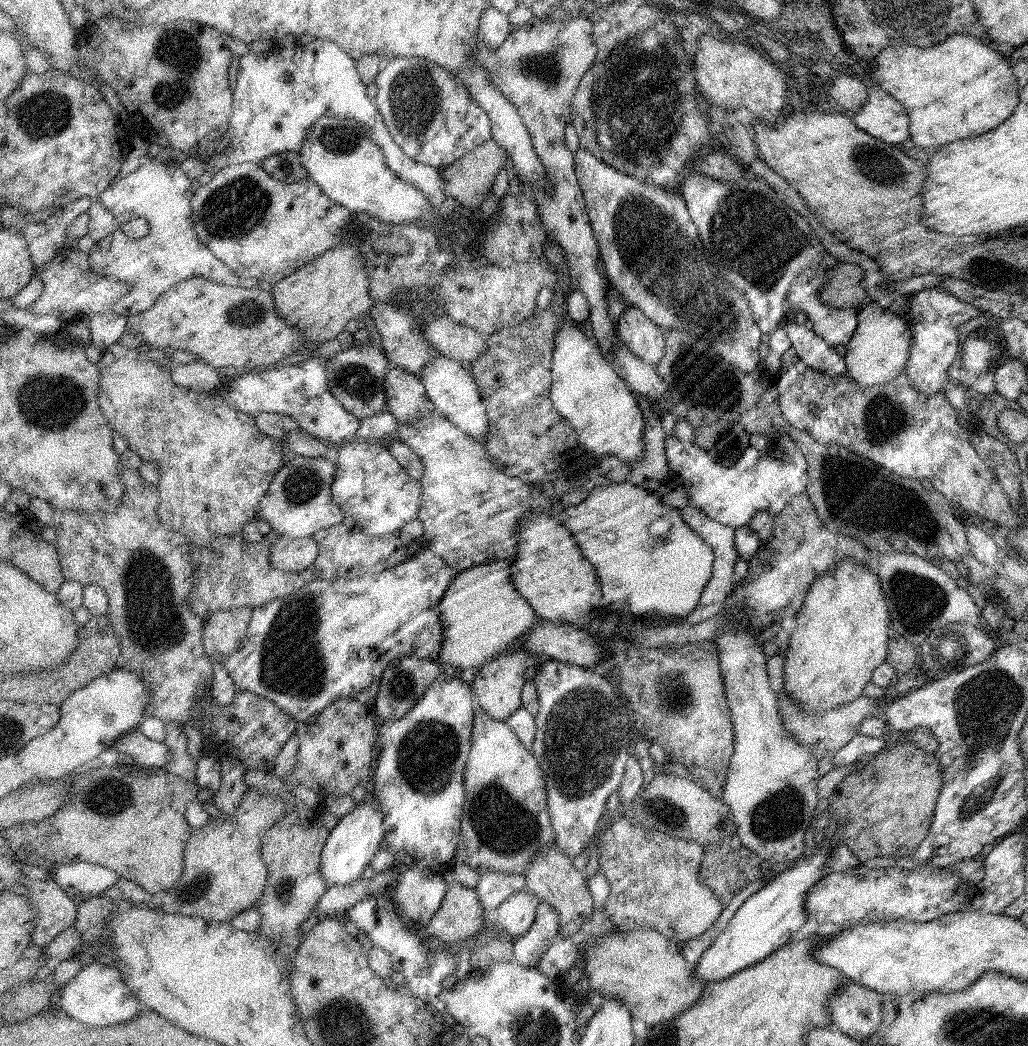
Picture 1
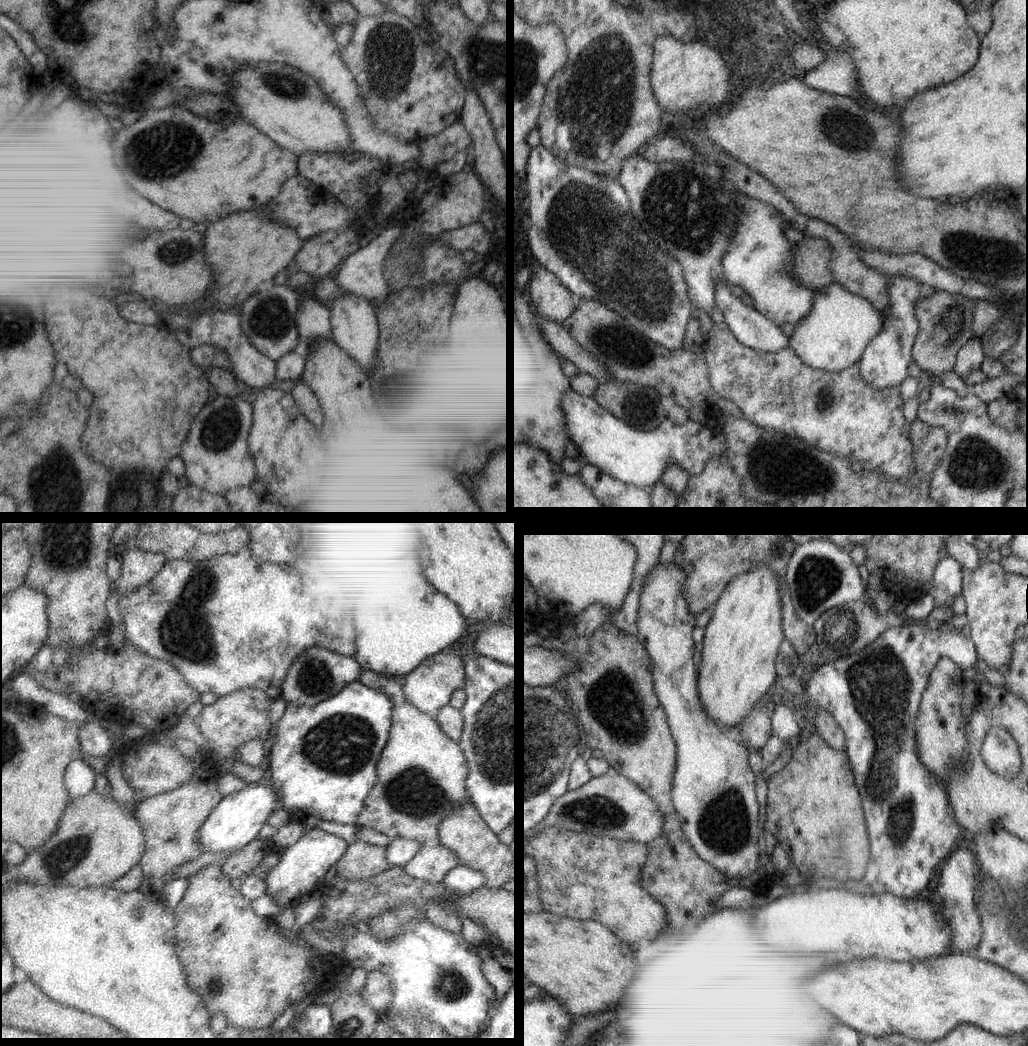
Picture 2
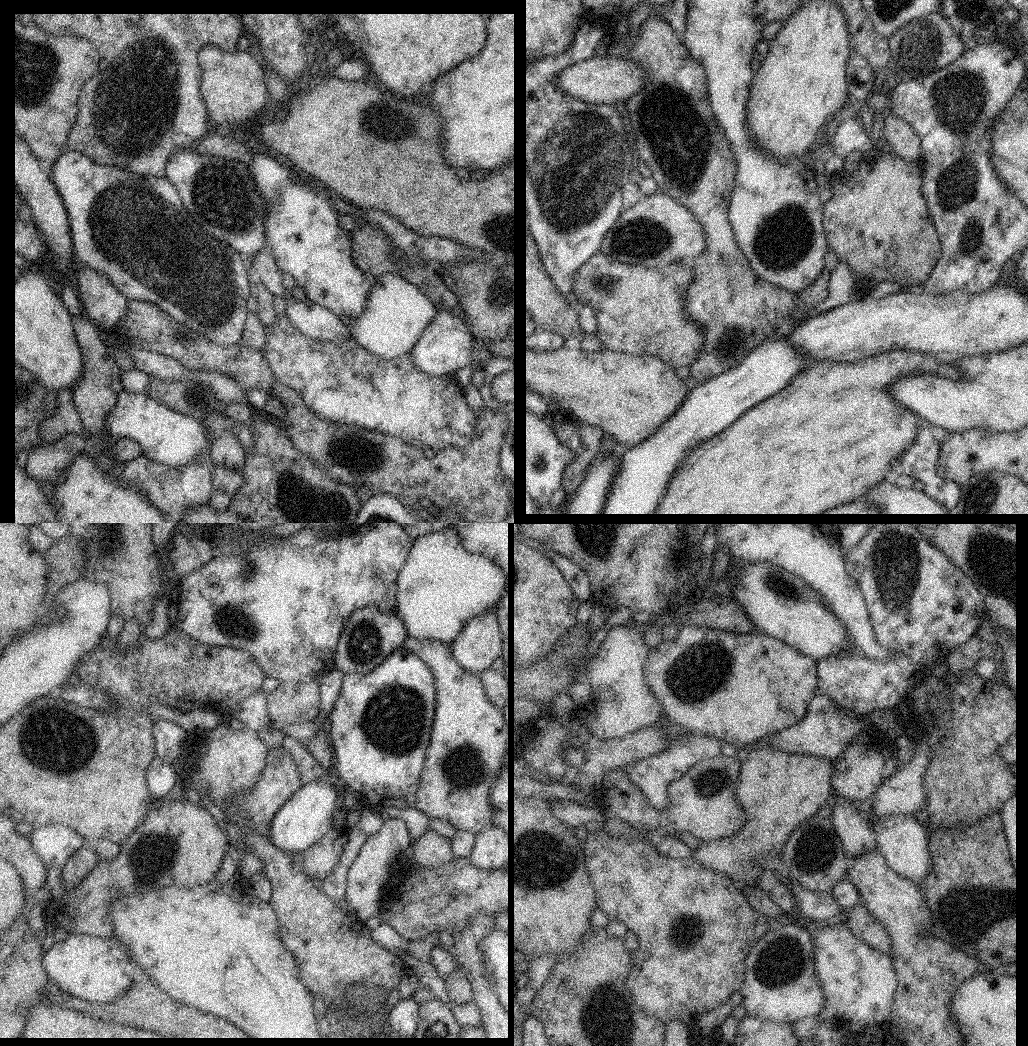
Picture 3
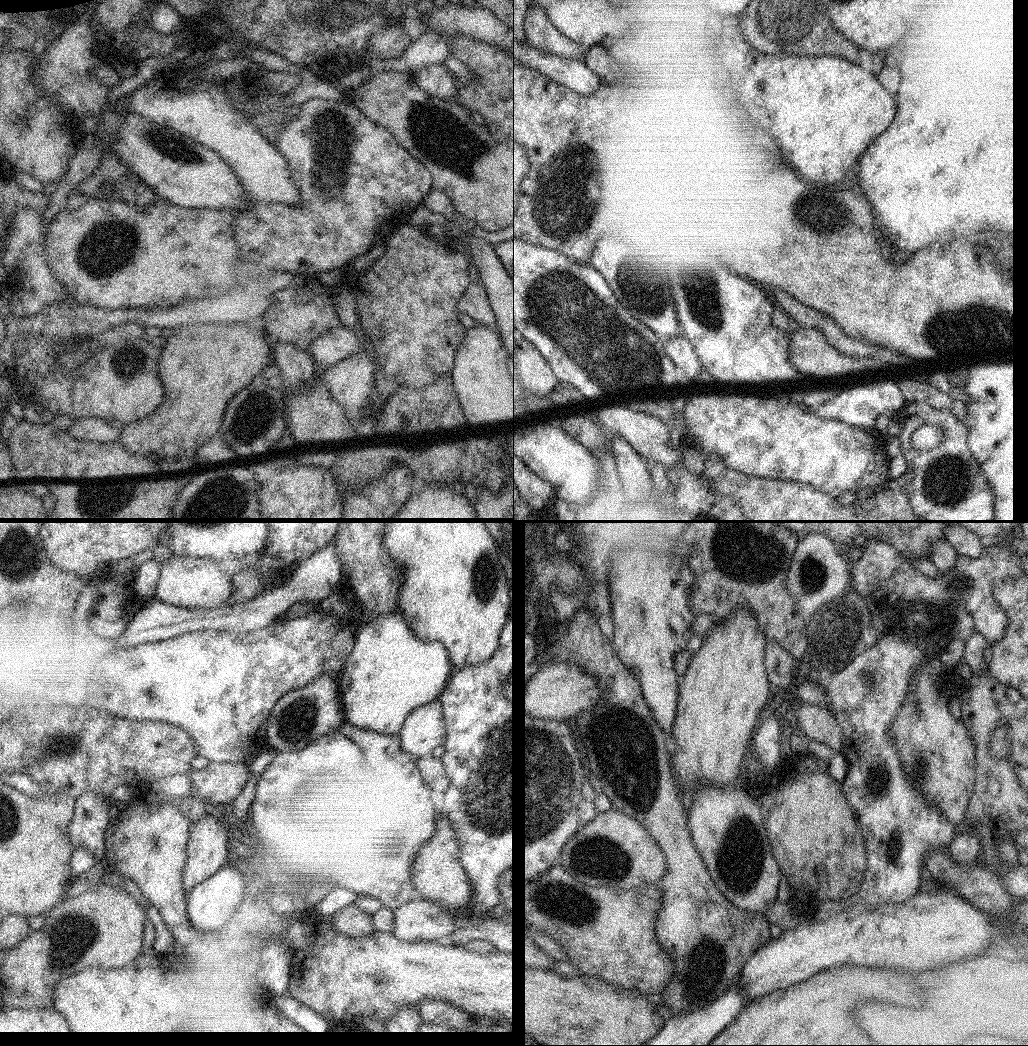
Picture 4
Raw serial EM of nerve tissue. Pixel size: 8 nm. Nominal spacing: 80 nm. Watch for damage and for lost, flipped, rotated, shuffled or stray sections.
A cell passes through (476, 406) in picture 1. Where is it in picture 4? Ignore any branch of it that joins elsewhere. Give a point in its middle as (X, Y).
(352, 381)

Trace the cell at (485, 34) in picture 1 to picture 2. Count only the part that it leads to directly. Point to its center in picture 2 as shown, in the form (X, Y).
(472, 2)

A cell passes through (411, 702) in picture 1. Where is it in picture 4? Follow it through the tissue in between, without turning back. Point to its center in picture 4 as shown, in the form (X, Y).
(305, 716)

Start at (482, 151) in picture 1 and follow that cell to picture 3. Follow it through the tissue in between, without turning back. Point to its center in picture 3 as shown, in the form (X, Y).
(963, 659)

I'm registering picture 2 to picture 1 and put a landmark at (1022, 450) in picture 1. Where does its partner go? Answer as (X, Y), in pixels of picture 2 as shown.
(960, 435)

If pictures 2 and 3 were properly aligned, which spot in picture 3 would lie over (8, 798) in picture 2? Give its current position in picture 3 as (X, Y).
(94, 798)

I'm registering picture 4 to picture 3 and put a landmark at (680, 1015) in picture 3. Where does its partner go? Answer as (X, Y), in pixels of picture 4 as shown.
(95, 562)

